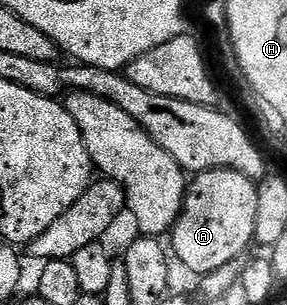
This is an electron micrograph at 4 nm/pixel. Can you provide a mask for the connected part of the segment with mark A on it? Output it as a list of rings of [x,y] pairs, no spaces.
[[[228,169],[203,171],[192,176],[171,232],[173,251],[187,270],[202,277],[227,265],[227,261],[244,256],[244,251],[254,242],[257,186],[243,173]]]

